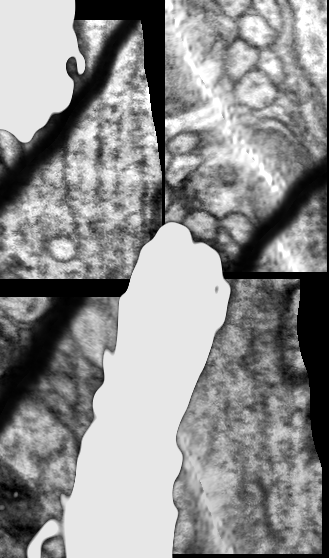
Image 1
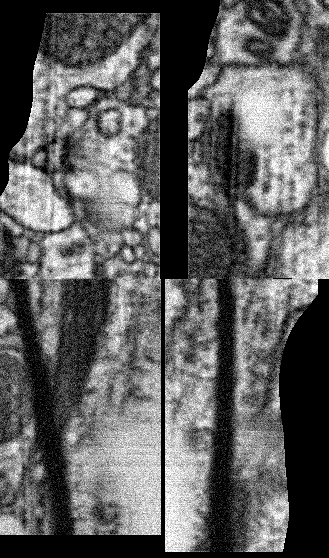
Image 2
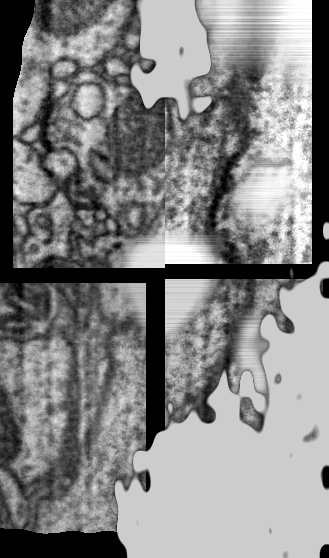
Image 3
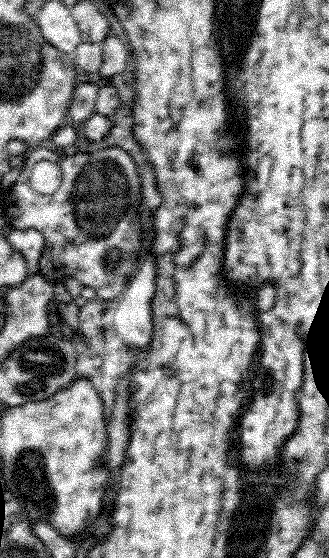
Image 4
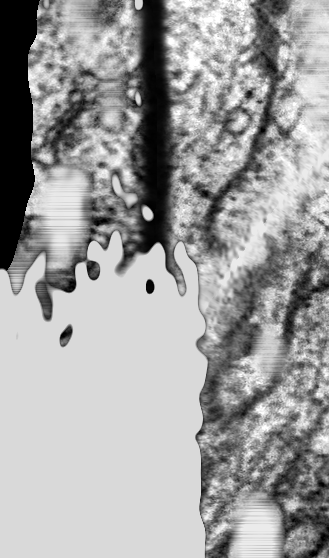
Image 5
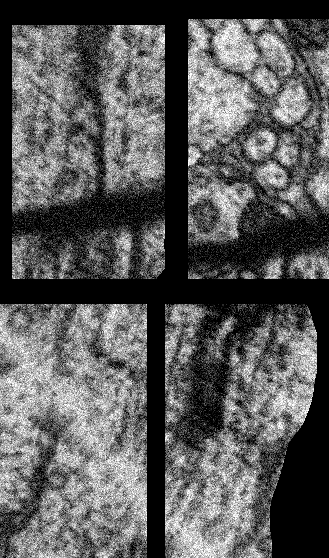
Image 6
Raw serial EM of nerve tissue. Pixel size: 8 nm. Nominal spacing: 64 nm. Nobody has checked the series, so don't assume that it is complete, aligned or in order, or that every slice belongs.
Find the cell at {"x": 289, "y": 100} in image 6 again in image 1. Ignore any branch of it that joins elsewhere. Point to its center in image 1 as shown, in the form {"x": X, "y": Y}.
{"x": 264, "y": 5}

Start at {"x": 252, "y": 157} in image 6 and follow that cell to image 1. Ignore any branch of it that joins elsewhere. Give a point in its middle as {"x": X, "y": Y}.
{"x": 241, "y": 56}

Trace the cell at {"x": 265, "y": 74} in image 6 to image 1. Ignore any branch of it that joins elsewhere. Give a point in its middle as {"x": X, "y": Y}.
{"x": 255, "y": 29}

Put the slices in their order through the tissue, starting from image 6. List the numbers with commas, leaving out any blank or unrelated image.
6, 5, 4, 3, 2, 1

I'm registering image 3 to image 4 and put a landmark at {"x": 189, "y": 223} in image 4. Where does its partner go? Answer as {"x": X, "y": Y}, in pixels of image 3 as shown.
{"x": 190, "y": 167}

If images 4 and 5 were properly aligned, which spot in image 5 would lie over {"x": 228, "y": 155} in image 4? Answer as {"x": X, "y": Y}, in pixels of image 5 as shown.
{"x": 235, "y": 131}

